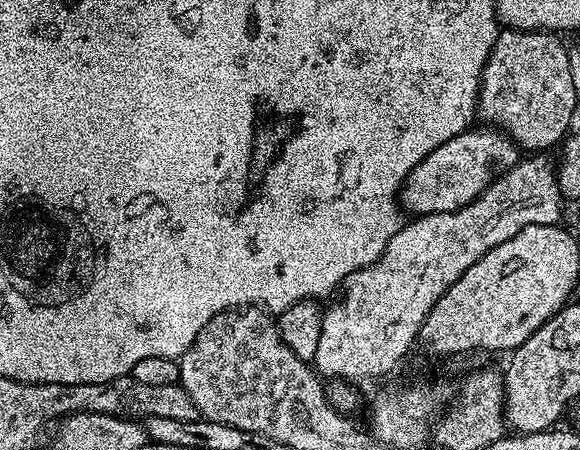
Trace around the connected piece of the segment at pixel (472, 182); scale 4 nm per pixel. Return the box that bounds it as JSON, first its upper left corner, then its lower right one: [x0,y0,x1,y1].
[400,125,521,217]

